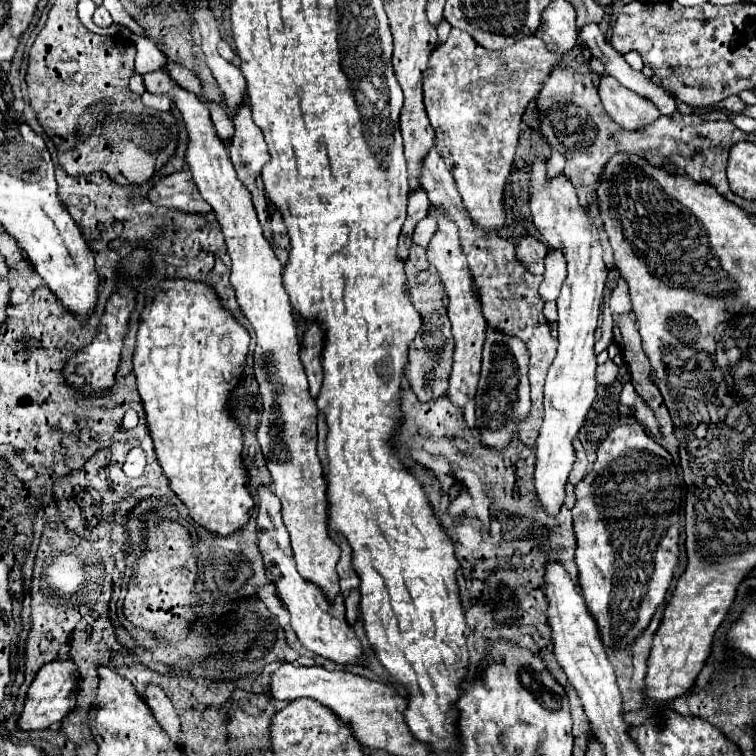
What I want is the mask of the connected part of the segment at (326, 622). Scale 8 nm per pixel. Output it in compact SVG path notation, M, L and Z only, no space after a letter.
M258 486L258 546L264 558L264 566L268 570L270 580L274 582L280 600L288 608L292 616L292 628L298 634L304 648L310 652L332 660L336 664L364 664L362 660L362 644L356 638L352 626L346 622L346 610L344 610L344 598L336 598L334 604L326 602L326 596L318 586L304 582L294 566L294 554L290 550L288 530L280 516L280 502L276 494L270 490L270 486Z

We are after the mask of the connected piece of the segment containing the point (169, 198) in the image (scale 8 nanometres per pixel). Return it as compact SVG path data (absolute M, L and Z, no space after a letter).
M190 170L162 176L150 190L148 198L156 206L172 206L172 208L180 208L186 212L200 212L200 214L210 212L210 204L206 204L200 198L194 180L192 182L190 180L192 180Z

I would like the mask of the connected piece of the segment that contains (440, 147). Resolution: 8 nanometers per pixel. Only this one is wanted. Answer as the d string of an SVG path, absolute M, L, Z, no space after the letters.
M452 28L446 44L438 46L424 74L424 104L436 130L436 150L454 174L466 210L482 230L504 226L502 194L520 138L520 122L530 100L562 56L546 50L538 36L486 52L464 30Z

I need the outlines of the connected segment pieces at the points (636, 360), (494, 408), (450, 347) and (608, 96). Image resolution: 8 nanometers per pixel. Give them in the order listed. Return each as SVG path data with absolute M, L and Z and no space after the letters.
M624 312L624 314L614 314L614 342L620 348L620 354L630 370L630 382L634 384L634 390L638 392L638 396L652 408L660 432L664 436L672 434L672 420L670 414L664 406L664 400L660 396L660 390L656 388L656 384L650 380L650 362L640 346L640 334L636 328L636 316L632 312Z
M488 328L480 384L476 392L476 430L480 432L482 442L490 448L502 450L508 446L516 426L530 412L530 384L528 384L528 350L518 338L506 334L496 334Z
M412 246L410 258L404 266L408 286L410 286L410 300L416 306L420 318L422 318L422 328L418 330L416 338L408 346L408 364L404 366L404 374L412 386L412 390L422 398L422 402L430 402L432 396L442 396L446 394L448 388L448 378L452 370L452 352L454 352L454 340L450 334L450 320L446 316L446 306L444 306L444 290L440 286L440 280L436 276L430 276L426 284L416 282L418 270L428 270L428 260L426 260L426 250L420 246Z
M602 76L600 80L600 100L606 112L624 130L642 130L660 118L658 108L632 90L626 90L614 76Z

